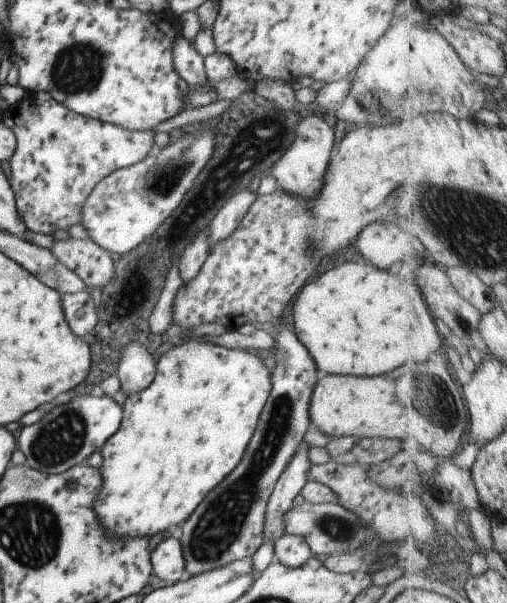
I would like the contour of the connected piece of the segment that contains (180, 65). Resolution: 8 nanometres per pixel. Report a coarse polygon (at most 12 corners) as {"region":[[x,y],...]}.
{"region":[[180,31],[174,66],[189,89],[207,85],[202,58]]}

